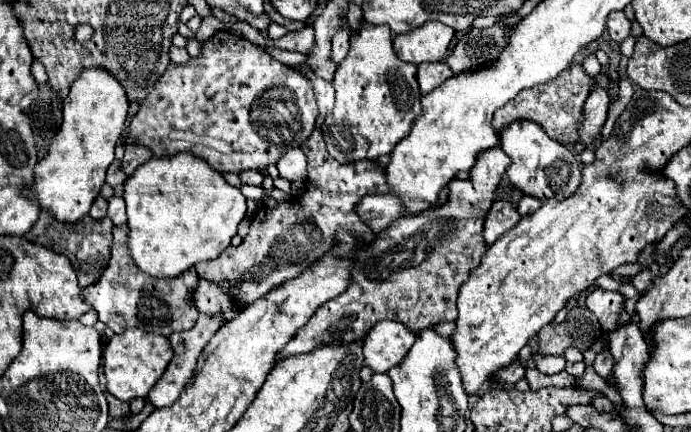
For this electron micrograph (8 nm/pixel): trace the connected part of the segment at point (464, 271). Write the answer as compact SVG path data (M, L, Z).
M500 147L480 153L476 165L470 169L468 181L452 181L448 185L448 201L442 207L414 215L412 219L400 217L380 231L374 243L352 257L352 281L346 291L318 307L310 321L298 329L298 335L278 351L276 361L310 353L322 345L360 341L384 319L406 323L414 333L440 321L454 321L458 315L458 287L478 267L488 249L486 239L482 239L482 227L486 211L494 203L494 191L508 165L510 157Z

